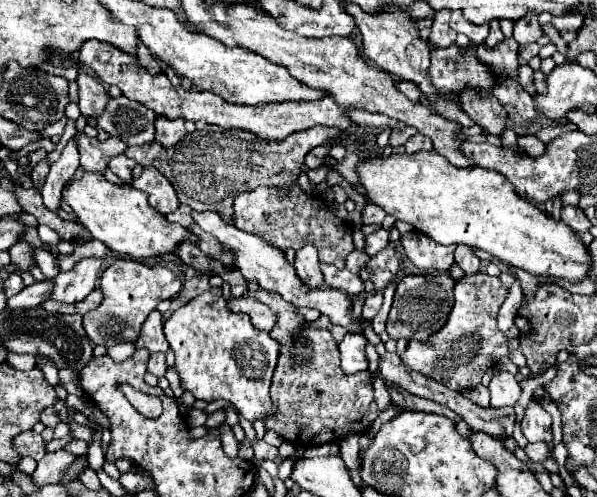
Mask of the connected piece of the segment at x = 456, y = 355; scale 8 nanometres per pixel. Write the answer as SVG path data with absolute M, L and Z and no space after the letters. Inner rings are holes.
M484 275L482 281L478 281L478 277L464 277L454 287L456 303L448 323L436 335L432 335L428 343L410 341L402 355L402 361L414 371L436 379L438 383L444 383L452 391L472 389L480 385L486 369L494 367L502 357L508 355L506 337L496 325L496 315L506 299L506 293L508 291L500 285L498 277L490 279L488 275Z

